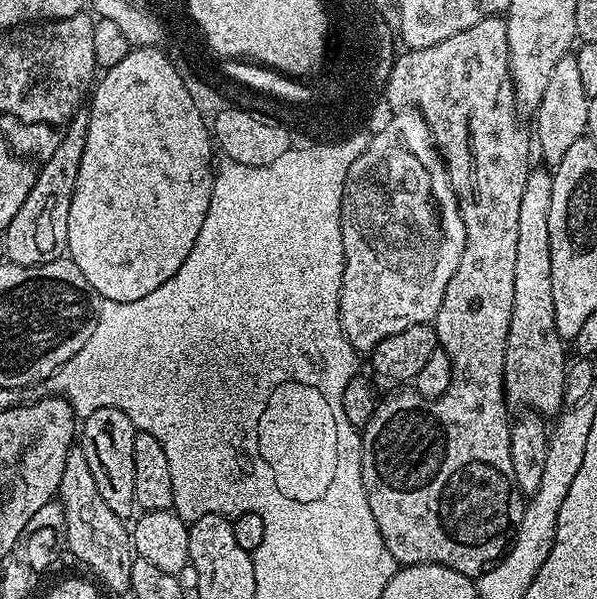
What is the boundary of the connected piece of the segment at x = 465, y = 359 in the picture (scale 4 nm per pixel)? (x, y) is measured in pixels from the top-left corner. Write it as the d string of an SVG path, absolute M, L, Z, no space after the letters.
M488 16L483 18L483 22L475 22L475 26L467 26L467 30L459 30L459 34L451 34L451 38L443 38L443 42L439 42L435 46L427 46L426 48L414 48L405 50L394 59L393 68L390 70L388 83L384 88L384 95L387 97L389 104L402 104L403 102L412 102L416 104L418 100L423 102L425 108L425 116L427 118L427 126L429 133L433 135L433 143L436 144L441 159L445 162L445 169L449 172L449 181L453 187L453 193L457 195L457 205L461 211L463 218L463 226L465 227L465 245L463 246L463 256L459 258L459 266L455 266L455 274L451 274L451 282L447 282L447 290L443 290L443 302L439 306L439 314L435 321L437 329L437 343L447 354L447 358L451 358L451 386L447 386L447 390L439 398L428 400L412 390L406 392L397 392L394 396L389 396L380 401L375 410L375 414L371 418L371 422L367 422L367 426L361 432L361 473L363 474L363 492L367 494L367 506L371 506L371 514L375 518L375 526L379 526L379 534L383 534L383 546L387 546L387 550L391 550L391 558L396 560L398 565L407 564L438 564L439 566L447 566L451 570L455 570L459 574L476 578L485 571L486 568L497 563L502 556L509 550L510 544L513 543L517 535L517 527L525 513L526 497L521 495L519 486L515 482L515 466L511 466L511 438L509 437L509 425L511 423L511 415L509 416L507 409L507 401L505 399L505 379L503 378L503 362L505 361L505 351L507 350L507 330L511 326L511 306L515 304L515 250L517 248L519 235L519 206L523 199L523 190L527 183L527 174L531 167L529 161L529 144L531 148L531 136L525 133L525 128L521 125L522 117L519 115L517 99L513 93L513 79L509 73L509 47L507 46L507 26L501 16Z

